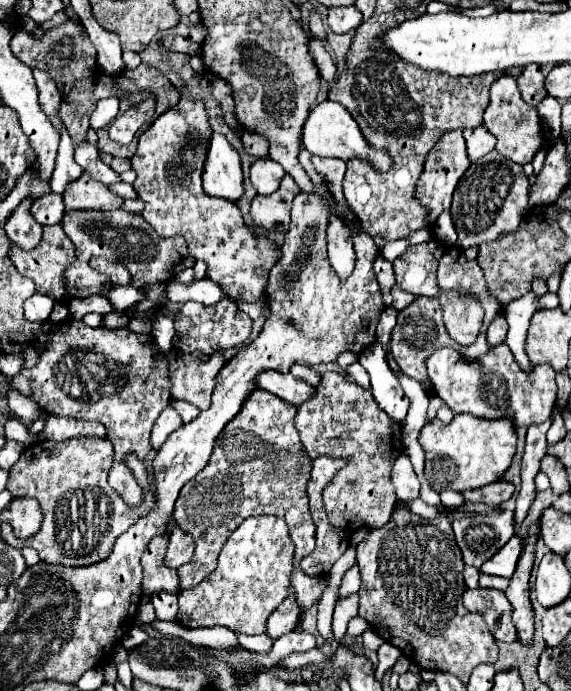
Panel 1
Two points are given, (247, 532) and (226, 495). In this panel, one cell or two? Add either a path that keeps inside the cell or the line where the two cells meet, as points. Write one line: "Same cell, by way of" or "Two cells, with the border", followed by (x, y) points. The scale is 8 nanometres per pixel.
Two cells, with the border (218, 559), (228, 537), (247, 518), (256, 515), (273, 515), (281, 517), (285, 521)

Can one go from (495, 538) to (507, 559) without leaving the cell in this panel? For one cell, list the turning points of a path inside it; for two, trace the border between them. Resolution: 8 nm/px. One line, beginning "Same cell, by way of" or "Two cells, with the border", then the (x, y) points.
Two cells, with the border (479, 569), (483, 562), (494, 556), (516, 533)

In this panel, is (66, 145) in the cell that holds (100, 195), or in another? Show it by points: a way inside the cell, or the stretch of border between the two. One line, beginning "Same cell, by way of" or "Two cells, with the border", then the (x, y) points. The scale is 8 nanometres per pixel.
Two cells, with the border (62, 195), (63, 192), (66, 191), (66, 187), (70, 183), (74, 183), (75, 180), (78, 180), (84, 174), (84, 172)

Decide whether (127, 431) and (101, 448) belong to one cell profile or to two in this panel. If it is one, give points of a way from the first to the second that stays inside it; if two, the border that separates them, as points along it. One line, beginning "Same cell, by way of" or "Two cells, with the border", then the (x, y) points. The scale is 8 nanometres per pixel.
Two cells, with the border (104, 435), (114, 446), (114, 464), (109, 470), (108, 481), (111, 488), (118, 492), (119, 496), (123, 499)

